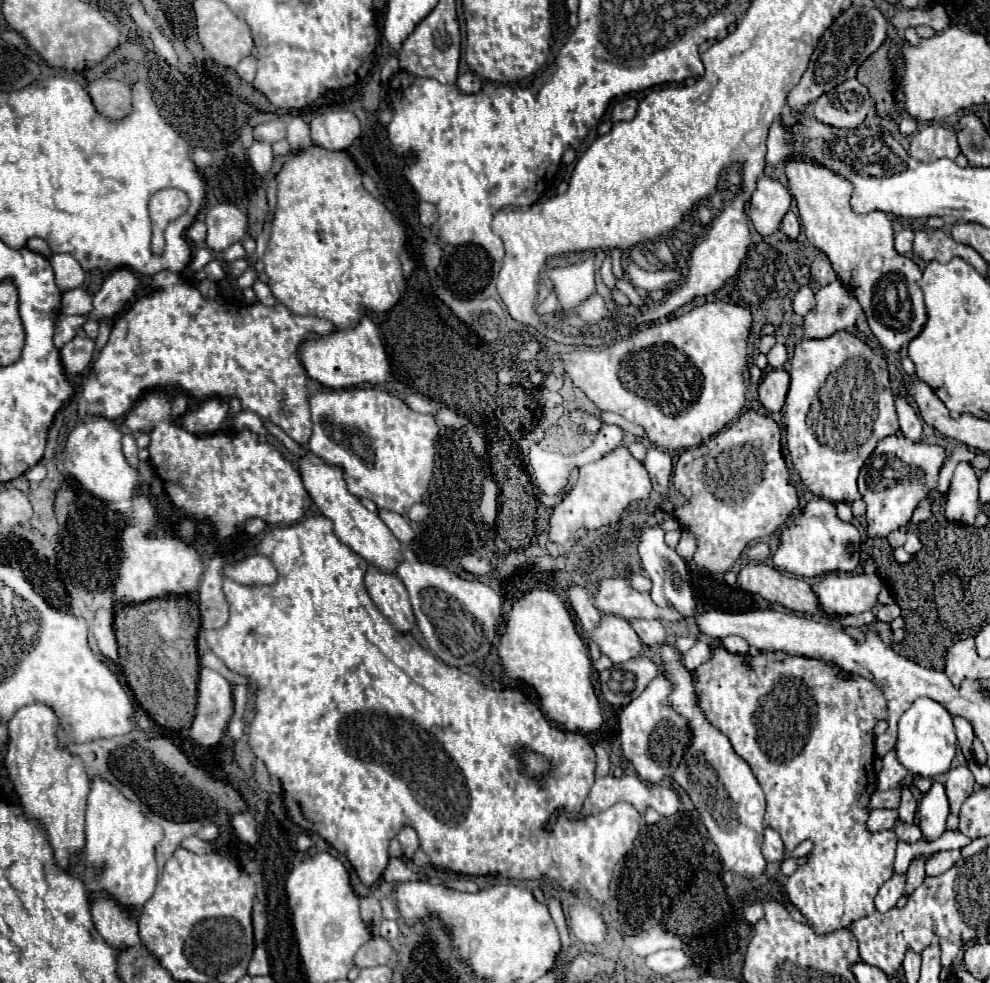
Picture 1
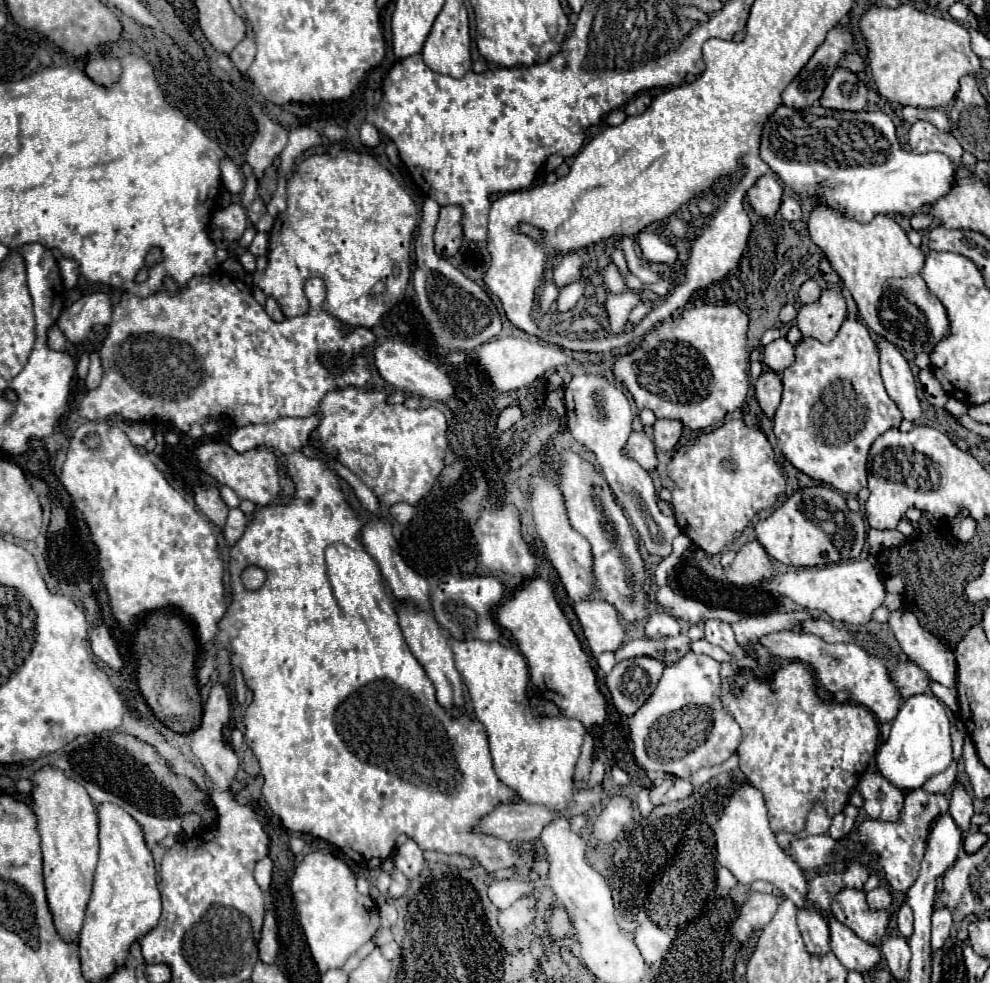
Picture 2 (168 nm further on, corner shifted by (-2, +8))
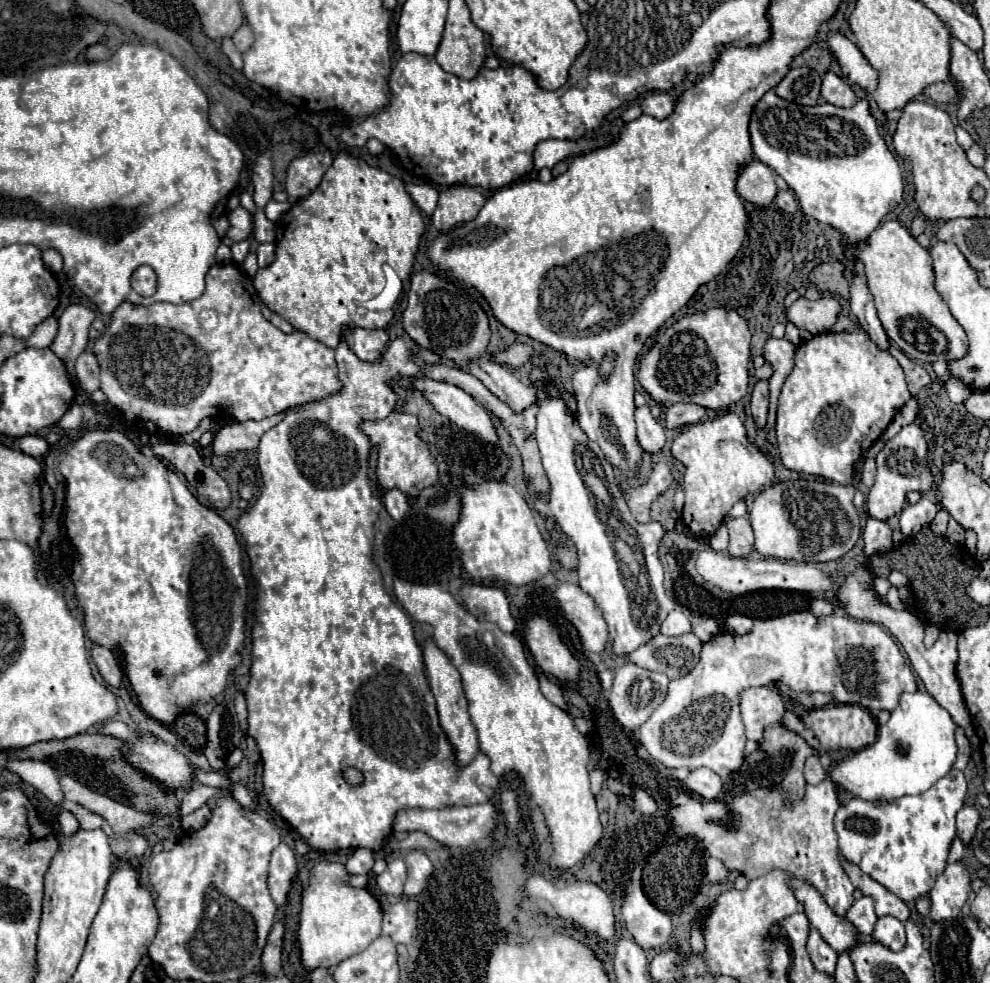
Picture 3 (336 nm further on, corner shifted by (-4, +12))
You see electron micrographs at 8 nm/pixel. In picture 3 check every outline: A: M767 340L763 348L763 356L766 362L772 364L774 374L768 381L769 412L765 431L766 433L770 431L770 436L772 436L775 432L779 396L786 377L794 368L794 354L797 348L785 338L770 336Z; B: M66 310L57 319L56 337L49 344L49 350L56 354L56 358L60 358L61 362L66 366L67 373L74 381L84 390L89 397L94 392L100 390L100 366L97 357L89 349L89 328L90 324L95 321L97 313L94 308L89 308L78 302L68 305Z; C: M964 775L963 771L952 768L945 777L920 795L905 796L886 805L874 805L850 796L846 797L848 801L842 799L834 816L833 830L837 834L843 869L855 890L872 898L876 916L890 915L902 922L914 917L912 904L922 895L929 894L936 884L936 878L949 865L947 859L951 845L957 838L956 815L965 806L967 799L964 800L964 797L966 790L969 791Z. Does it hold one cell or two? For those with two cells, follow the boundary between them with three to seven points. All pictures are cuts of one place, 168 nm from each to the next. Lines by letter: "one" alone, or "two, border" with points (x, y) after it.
A: one
B: two, border (88, 350), (83, 351), (74, 361), (74, 378)
C: two, border (842, 858), (852, 862), (889, 890), (912, 903)

